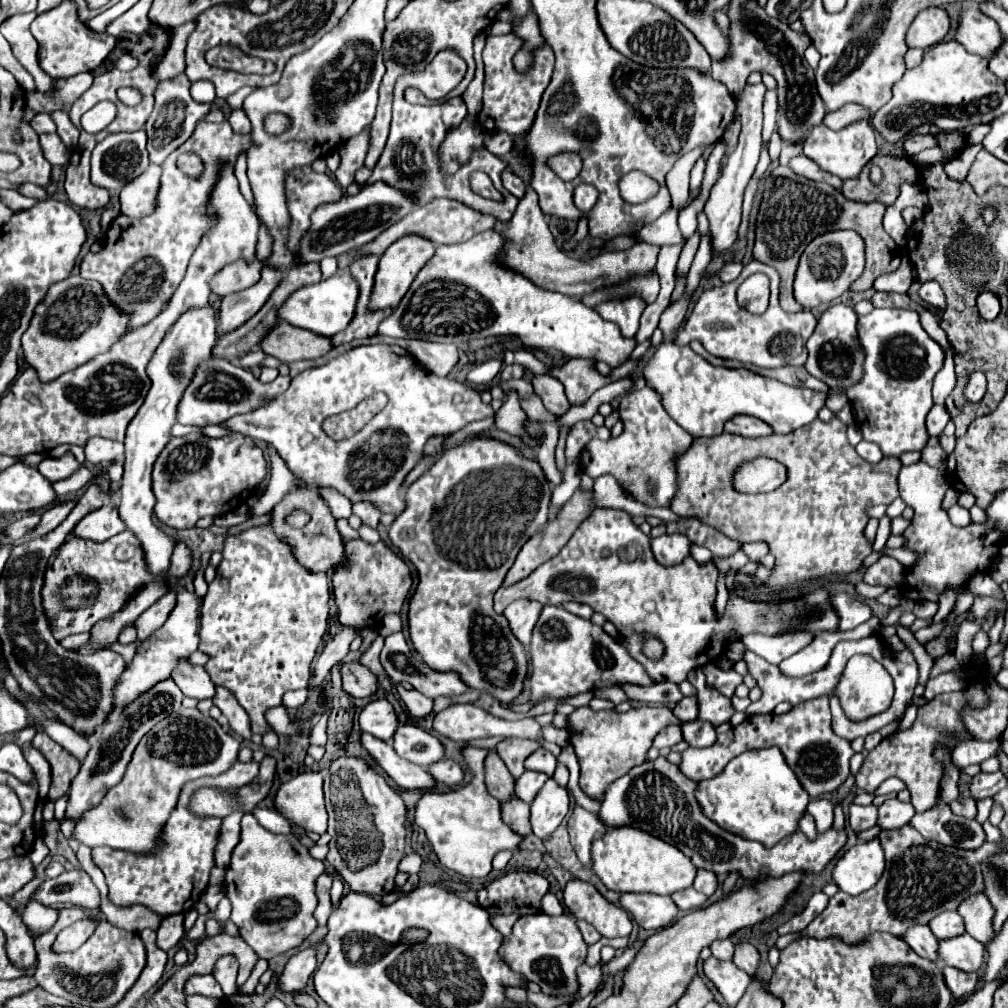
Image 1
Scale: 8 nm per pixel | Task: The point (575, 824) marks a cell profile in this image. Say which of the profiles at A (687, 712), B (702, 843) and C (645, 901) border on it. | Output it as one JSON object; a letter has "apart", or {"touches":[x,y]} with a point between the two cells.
{"A":"apart","B":{"touches":[601,819]},"C":"apart"}

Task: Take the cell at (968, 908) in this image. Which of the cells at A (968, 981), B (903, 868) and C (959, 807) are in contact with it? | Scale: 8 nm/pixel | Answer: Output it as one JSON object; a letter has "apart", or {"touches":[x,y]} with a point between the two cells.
{"A":"apart","B":{"touches":[967,896]},"C":"apart"}

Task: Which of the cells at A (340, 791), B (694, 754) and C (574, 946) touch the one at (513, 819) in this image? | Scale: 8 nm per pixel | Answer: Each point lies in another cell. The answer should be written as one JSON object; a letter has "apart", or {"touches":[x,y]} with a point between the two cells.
{"A":"apart","B":"apart","C":"apart"}

